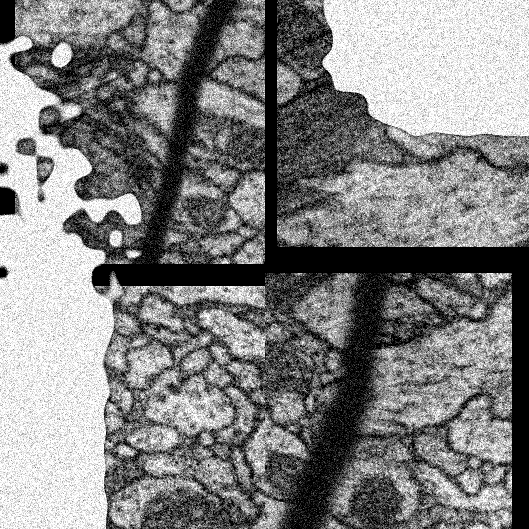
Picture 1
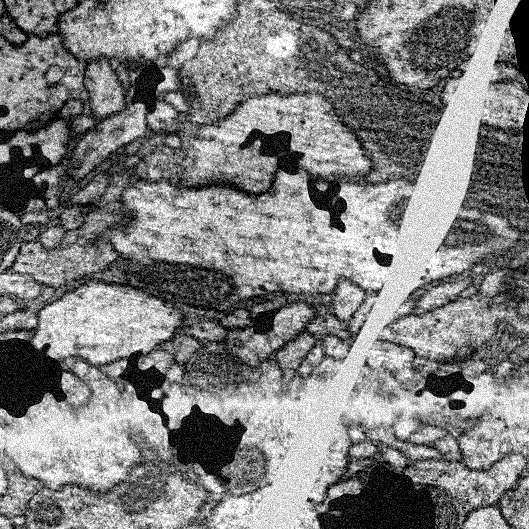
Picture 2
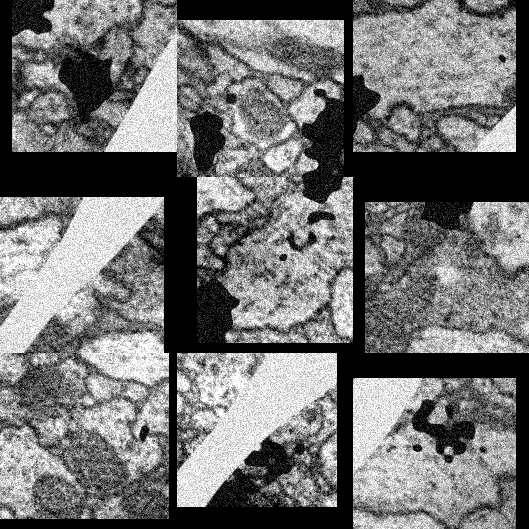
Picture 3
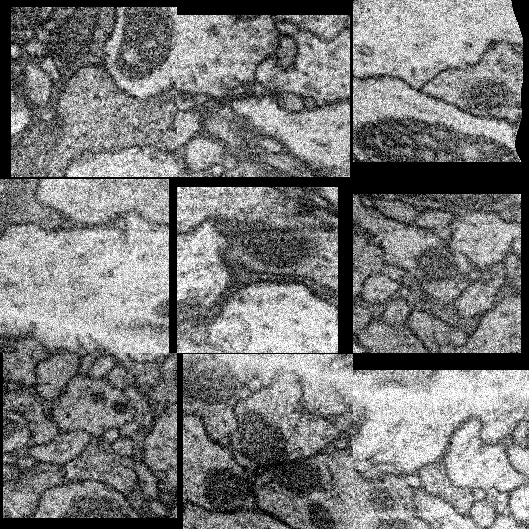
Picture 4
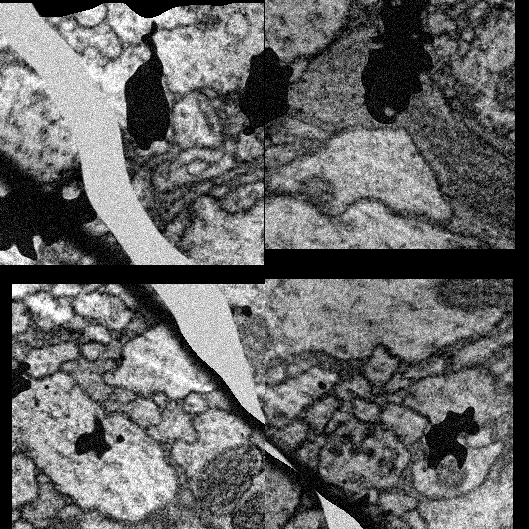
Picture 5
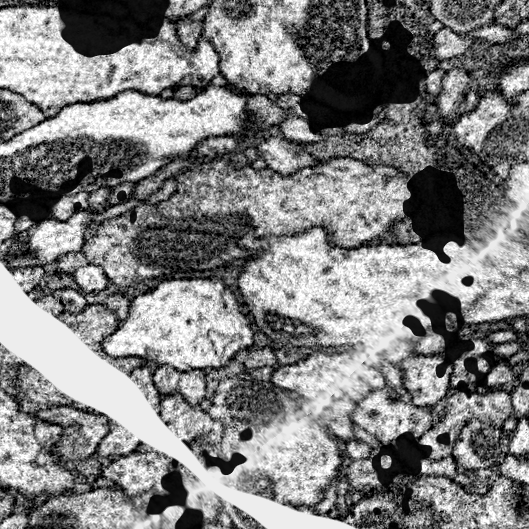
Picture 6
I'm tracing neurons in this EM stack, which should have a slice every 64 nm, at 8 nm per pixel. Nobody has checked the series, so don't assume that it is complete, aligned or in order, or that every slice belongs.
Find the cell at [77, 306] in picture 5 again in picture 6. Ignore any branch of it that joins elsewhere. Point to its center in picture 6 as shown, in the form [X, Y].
[92, 278]

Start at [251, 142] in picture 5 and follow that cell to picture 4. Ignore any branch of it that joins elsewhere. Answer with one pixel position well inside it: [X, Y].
[199, 154]

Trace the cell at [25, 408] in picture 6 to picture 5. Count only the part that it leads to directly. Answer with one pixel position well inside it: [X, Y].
[88, 374]

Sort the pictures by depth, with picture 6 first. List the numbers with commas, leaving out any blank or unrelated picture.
6, 4, 1, 3, 2, 5

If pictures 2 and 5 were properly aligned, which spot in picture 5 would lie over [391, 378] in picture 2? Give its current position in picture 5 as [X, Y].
[400, 441]

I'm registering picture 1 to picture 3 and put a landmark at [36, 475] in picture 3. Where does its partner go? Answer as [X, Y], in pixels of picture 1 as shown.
[271, 449]

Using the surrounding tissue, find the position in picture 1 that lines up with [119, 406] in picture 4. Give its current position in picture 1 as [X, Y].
[214, 405]

